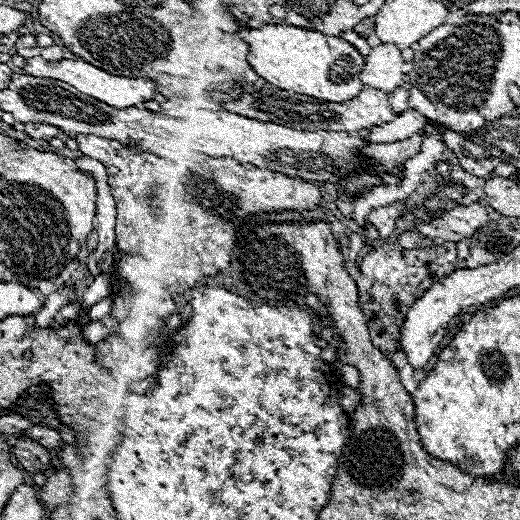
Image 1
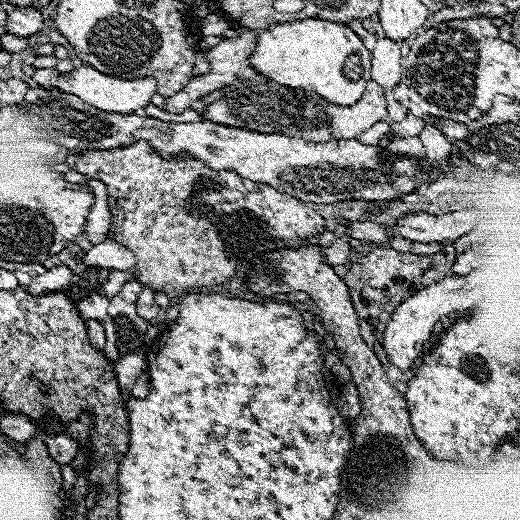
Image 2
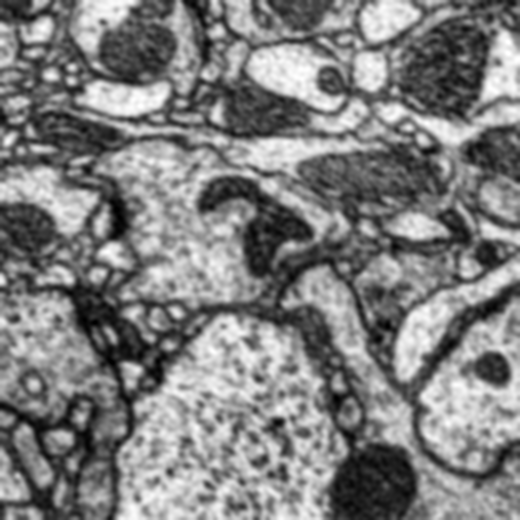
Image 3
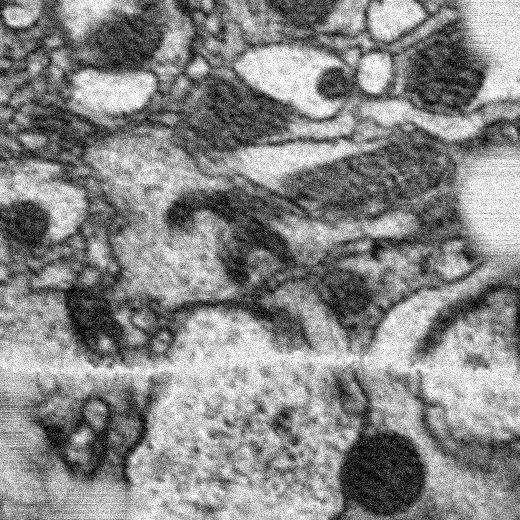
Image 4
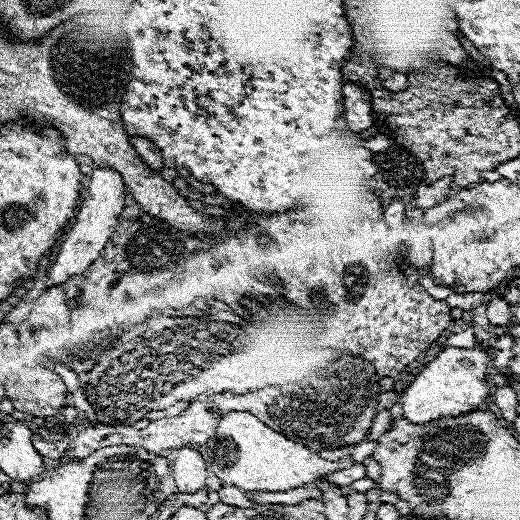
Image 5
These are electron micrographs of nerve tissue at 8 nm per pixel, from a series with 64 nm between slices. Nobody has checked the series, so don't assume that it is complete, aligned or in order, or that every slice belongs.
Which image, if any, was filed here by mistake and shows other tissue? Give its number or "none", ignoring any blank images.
none

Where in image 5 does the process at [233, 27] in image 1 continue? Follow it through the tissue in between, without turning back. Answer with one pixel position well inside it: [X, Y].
[357, 504]

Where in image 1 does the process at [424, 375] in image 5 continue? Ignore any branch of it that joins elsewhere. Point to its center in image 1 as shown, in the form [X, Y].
[119, 92]

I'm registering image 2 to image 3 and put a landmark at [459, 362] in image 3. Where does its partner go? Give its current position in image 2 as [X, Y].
[441, 358]

